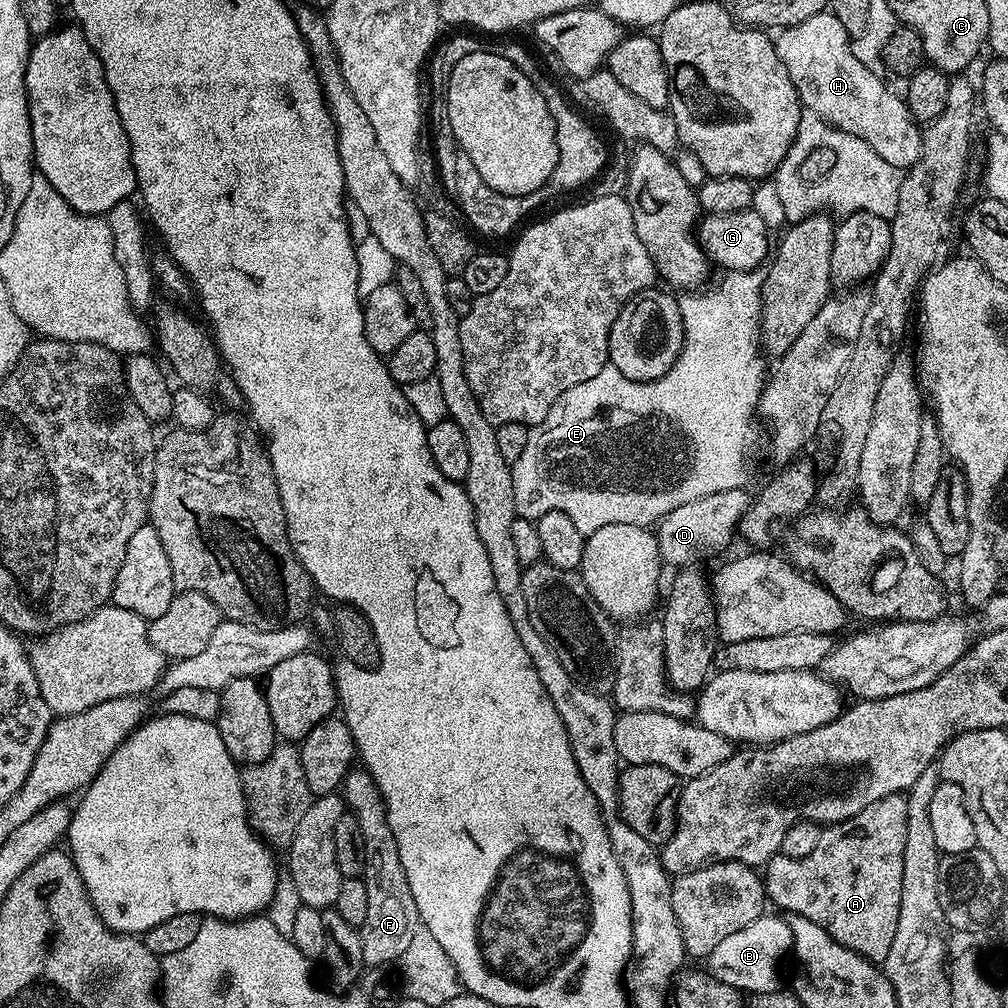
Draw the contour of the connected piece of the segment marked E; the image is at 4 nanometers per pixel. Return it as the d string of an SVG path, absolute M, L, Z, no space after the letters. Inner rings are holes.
M759 271L751 272L728 272L724 277L711 286L705 287L703 290L688 290L679 297L680 309L682 310L682 322L684 323L684 345L680 351L680 357L674 362L674 366L662 378L657 380L631 380L622 375L617 368L606 367L598 370L598 374L594 374L594 378L590 378L586 382L582 382L578 386L570 386L570 390L566 390L566 394L562 394L562 398L558 398L558 402L554 402L554 406L550 406L550 410L546 414L546 418L542 418L540 424L535 425L529 431L528 441L526 442L526 450L522 450L522 458L518 458L518 462L512 465L512 481L514 482L514 506L519 519L536 521L542 514L550 514L550 510L562 510L562 514L570 514L570 518L574 518L574 522L578 526L578 530L582 530L586 534L594 530L602 530L602 526L610 526L611 524L621 524L622 526L638 526L639 528L648 528L653 522L658 522L666 514L670 514L670 510L678 510L678 506L686 506L686 502L694 502L695 500L703 501L704 497L721 492L722 490L734 490L735 488L745 487L748 480L748 459L752 456L752 451L756 448L760 436L762 440L762 428L758 423L758 409L762 404L762 397L766 387L766 368L764 372L764 360L762 355L762 345L760 342L760 287L764 284L764 277Z

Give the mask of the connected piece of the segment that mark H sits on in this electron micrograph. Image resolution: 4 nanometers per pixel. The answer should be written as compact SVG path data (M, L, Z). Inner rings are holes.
M825 10L806 18L806 22L798 22L789 28L779 29L774 36L774 47L778 58L782 58L782 66L786 66L786 74L790 74L790 82L794 82L800 103L807 111L823 120L825 124L842 130L846 134L854 134L862 138L874 150L874 154L882 154L890 166L907 170L918 162L922 150L922 128L910 114L905 97L895 96L871 68L862 66L852 49L850 30L842 26L836 13Z

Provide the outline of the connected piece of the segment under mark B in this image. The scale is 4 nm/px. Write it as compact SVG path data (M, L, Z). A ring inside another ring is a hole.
M762 914L754 918L750 926L742 926L742 930L728 935L723 942L718 942L718 946L714 946L714 950L706 958L707 971L744 994L781 991L780 959L791 953L792 935L783 915L768 915Z

